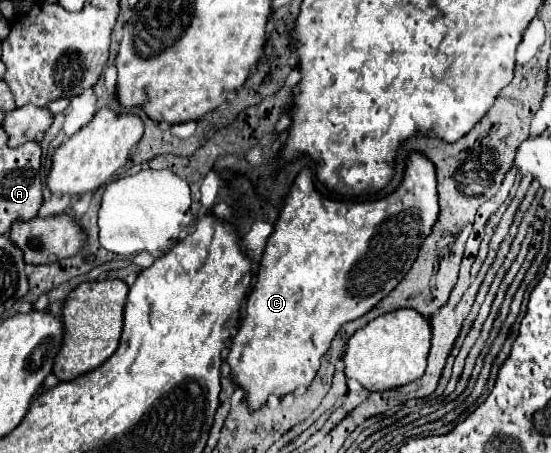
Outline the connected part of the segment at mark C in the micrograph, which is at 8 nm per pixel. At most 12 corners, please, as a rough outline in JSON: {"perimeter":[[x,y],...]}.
{"perimeter":[[434,164],[336,202],[310,170],[226,362],[250,412],[308,388],[342,324],[414,264]]}

